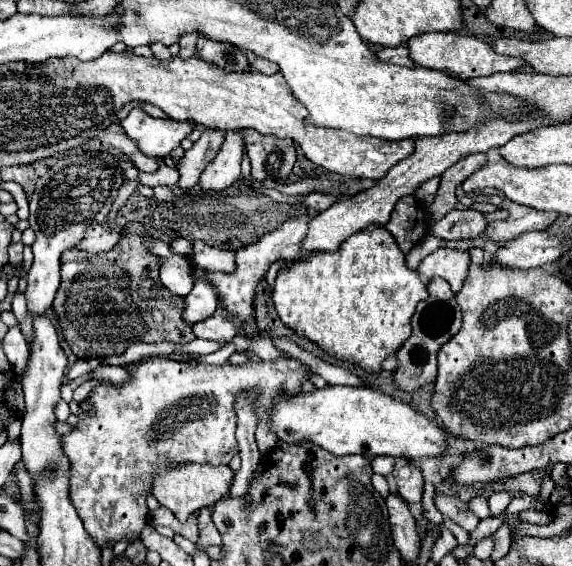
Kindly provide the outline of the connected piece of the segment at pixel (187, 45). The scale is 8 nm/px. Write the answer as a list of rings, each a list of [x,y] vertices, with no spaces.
[[[188,34],[186,38],[182,36],[180,38],[180,54],[186,54],[186,58],[194,56],[196,54],[196,40],[198,40],[196,34]]]

